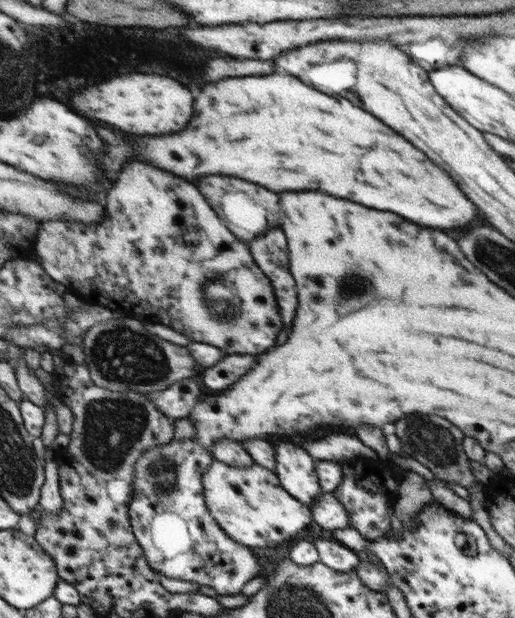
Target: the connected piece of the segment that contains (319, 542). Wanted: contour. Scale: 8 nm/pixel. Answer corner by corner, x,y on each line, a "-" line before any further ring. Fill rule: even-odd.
319,538
314,540
313,546
317,549
318,561
336,571
353,571
363,559
361,554
337,541

